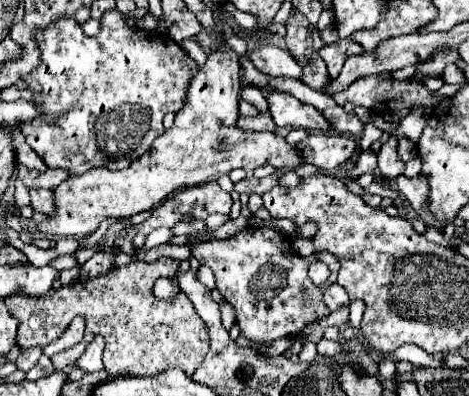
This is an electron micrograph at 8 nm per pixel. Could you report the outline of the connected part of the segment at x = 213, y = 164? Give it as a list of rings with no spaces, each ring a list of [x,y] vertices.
[[[227,43],[223,45],[223,49],[213,51],[211,57],[207,57],[207,63],[199,69],[197,77],[191,81],[191,89],[187,91],[187,105],[175,115],[173,127],[167,129],[161,137],[157,137],[151,149],[143,153],[143,157],[137,157],[127,169],[113,171],[107,167],[99,167],[83,175],[73,175],[67,181],[53,187],[55,211],[49,215],[49,221],[43,221],[37,225],[37,231],[45,235],[55,235],[55,237],[87,237],[99,227],[103,219],[131,217],[135,213],[149,211],[173,191],[203,185],[211,181],[213,177],[219,177],[233,169],[241,167],[245,171],[253,171],[265,163],[279,167],[279,169],[295,169],[297,165],[301,165],[299,153],[295,153],[295,147],[289,145],[283,137],[275,133],[241,131],[235,127],[237,117],[239,117],[239,91],[241,91],[239,71],[241,71],[239,57],[233,49],[229,49]]]

